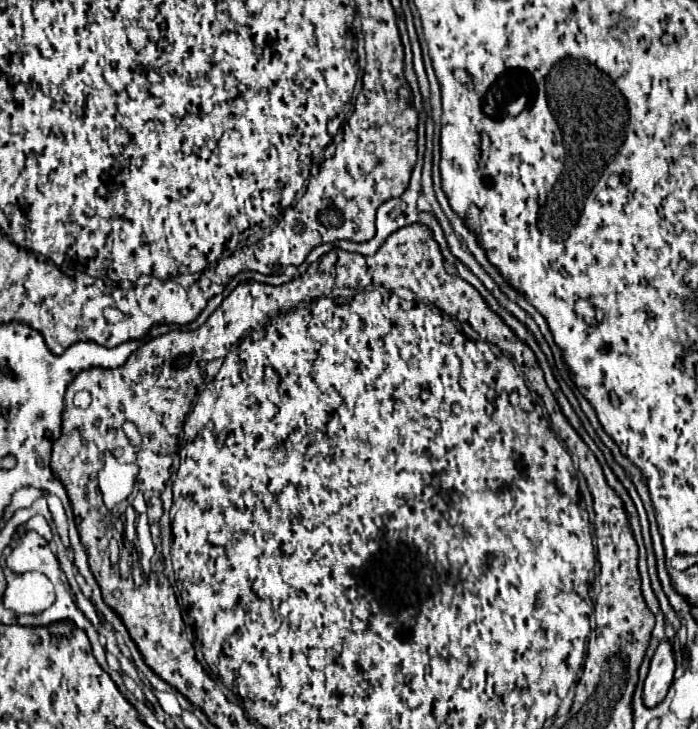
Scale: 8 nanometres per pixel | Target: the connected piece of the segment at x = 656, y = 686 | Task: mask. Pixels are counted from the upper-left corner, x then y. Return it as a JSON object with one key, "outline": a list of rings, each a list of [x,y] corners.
{"outline":[[[663,638],[655,650],[655,656],[651,660],[651,668],[645,680],[645,688],[643,688],[647,708],[653,708],[667,696],[667,690],[673,682],[673,672],[675,672],[673,646],[669,638]]]}

